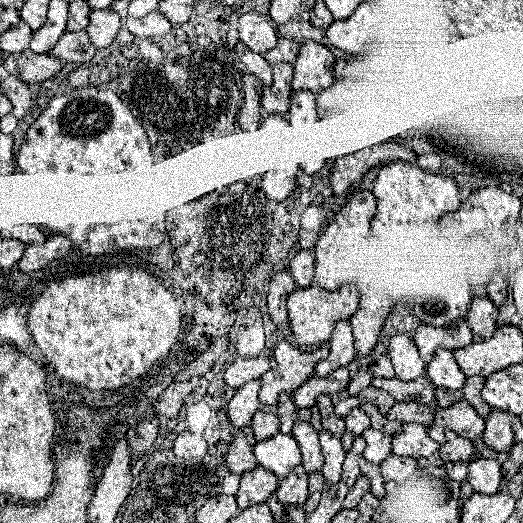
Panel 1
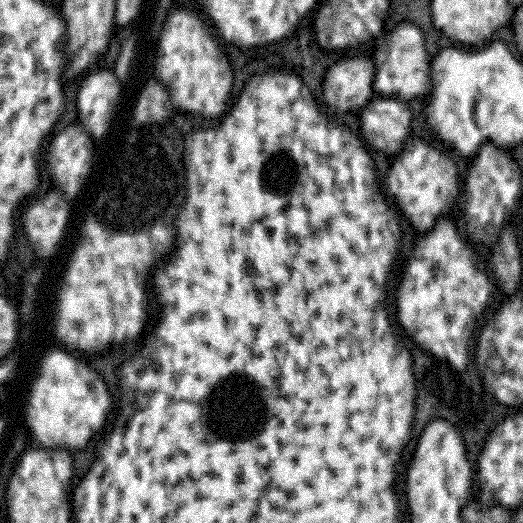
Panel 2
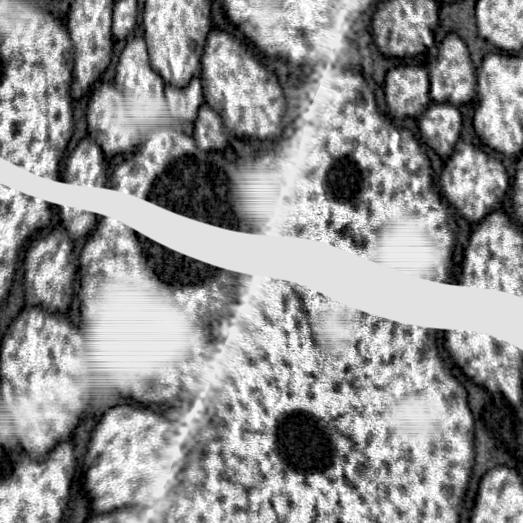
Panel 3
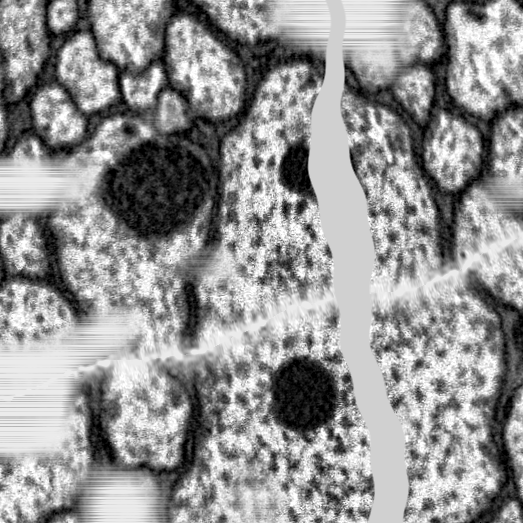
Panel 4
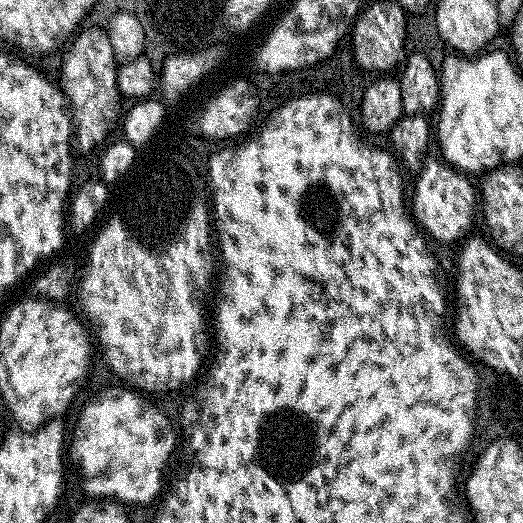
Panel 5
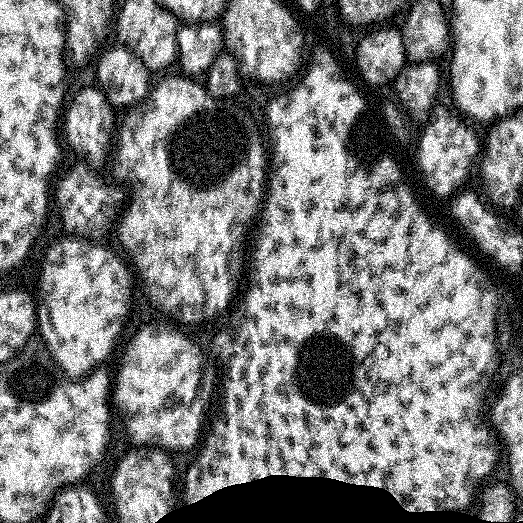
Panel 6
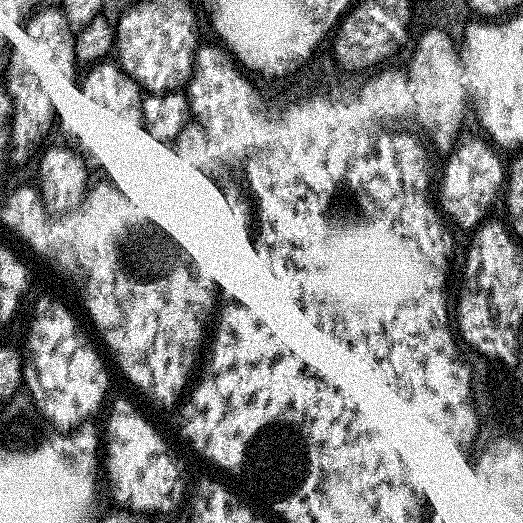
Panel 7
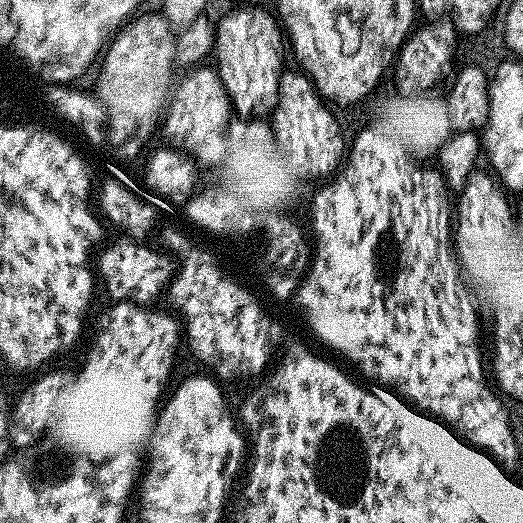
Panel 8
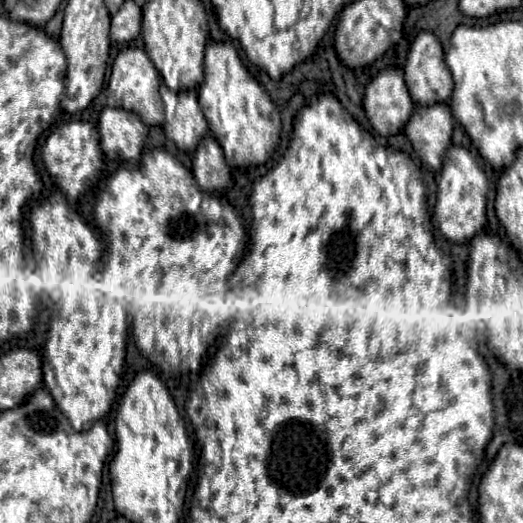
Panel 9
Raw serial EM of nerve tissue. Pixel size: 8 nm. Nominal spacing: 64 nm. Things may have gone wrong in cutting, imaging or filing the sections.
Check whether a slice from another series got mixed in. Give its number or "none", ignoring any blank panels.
1

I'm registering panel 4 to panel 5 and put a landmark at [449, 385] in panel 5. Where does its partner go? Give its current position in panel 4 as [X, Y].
[476, 327]

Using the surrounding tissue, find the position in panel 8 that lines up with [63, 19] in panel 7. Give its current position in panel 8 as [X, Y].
[161, 21]

